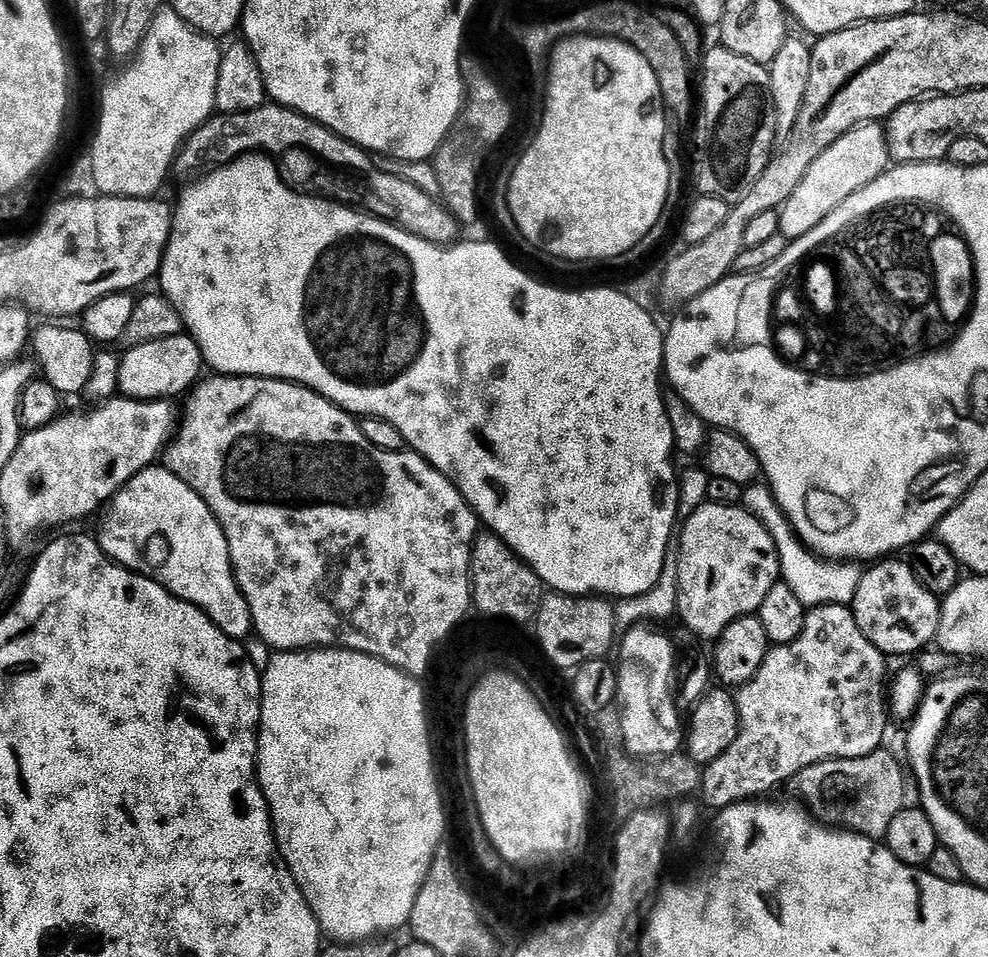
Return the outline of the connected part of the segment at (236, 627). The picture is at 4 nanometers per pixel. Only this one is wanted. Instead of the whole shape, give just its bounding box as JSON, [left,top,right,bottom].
[100,466,253,641]

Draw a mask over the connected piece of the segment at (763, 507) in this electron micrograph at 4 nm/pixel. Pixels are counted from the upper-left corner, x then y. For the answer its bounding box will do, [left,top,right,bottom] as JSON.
[742,482,862,609]

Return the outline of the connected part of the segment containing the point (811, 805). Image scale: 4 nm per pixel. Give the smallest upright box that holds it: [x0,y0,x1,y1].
[794,750,906,841]

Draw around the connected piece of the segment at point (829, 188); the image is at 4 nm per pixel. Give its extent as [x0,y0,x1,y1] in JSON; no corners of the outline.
[779,122,890,241]

